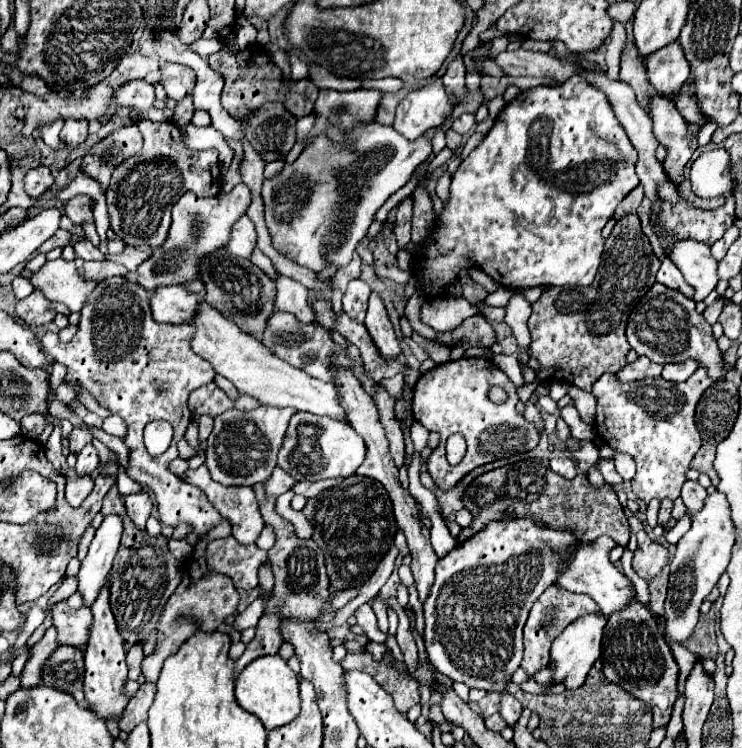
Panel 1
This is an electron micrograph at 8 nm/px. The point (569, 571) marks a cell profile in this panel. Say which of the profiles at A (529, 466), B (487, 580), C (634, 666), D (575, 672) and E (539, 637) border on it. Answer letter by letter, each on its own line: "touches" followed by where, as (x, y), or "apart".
A: touches (599, 537)
B: touches (559, 560)
C: touches (623, 608)
D: touches (603, 613)
E: touches (579, 594)

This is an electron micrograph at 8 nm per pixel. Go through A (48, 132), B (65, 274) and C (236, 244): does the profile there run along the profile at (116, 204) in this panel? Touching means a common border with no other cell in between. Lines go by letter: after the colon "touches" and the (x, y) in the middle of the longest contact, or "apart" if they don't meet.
A: apart
B: apart
C: apart

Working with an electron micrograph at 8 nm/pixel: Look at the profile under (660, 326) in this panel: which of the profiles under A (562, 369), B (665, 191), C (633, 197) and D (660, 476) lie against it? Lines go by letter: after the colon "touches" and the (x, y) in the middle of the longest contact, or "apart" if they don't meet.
A: touches (630, 314)
B: apart
C: apart
D: touches (707, 373)

